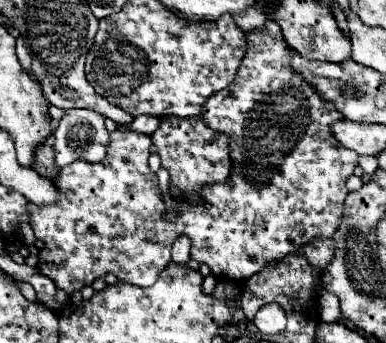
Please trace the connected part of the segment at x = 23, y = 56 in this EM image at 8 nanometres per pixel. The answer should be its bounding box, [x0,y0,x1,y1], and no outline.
[16,38,32,74]

